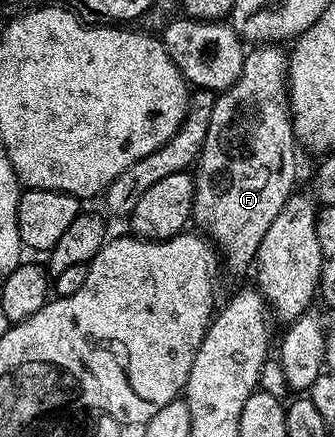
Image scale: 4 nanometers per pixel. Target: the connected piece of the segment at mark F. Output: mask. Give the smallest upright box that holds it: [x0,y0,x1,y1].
[191,43,297,273]

